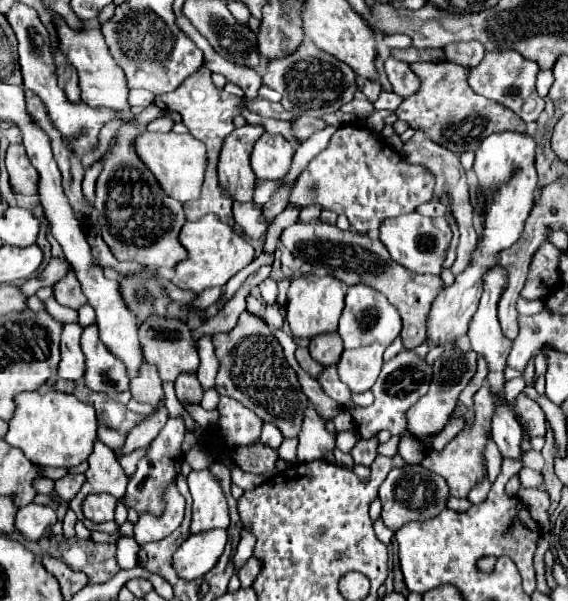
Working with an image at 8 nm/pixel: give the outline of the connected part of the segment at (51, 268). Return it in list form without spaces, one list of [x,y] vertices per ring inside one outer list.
[[[63,257],[51,259],[49,265],[43,269],[43,275],[31,279],[29,283],[25,281],[25,283],[21,285],[21,291],[23,291],[23,295],[27,295],[27,297],[29,297],[29,295],[35,295],[37,289],[41,289],[41,287],[49,287],[49,285],[55,285],[57,279],[63,279],[69,271],[71,271],[71,265],[69,265],[67,259],[63,259]]]

